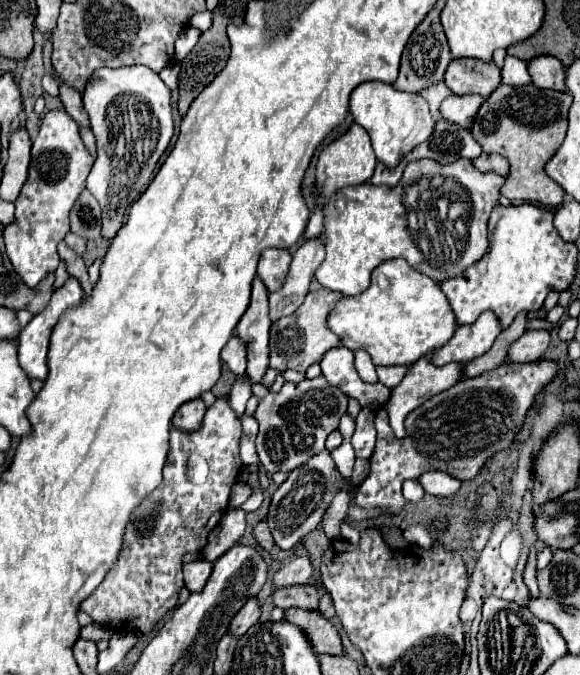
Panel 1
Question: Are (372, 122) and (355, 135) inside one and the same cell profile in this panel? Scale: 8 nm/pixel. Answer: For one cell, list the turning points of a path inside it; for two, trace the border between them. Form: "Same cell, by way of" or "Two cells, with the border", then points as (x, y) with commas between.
Two cells, with the border (354, 123), (363, 127), (370, 136), (377, 162)

